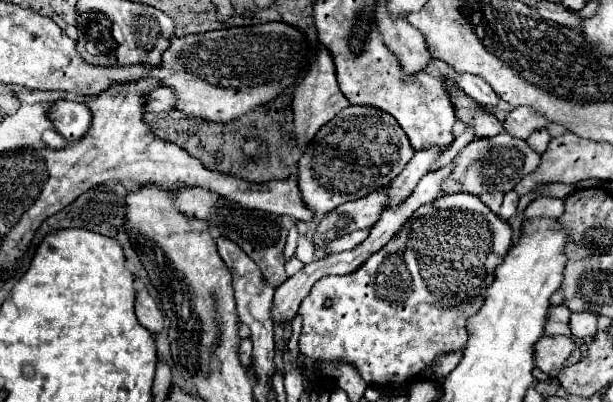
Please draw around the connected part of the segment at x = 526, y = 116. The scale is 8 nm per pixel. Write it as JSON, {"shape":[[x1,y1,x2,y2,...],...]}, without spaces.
{"shape":[[513,109,503,121,503,129,517,139,527,139,533,131,545,125,547,121,543,121,543,117,539,117,533,109]]}

